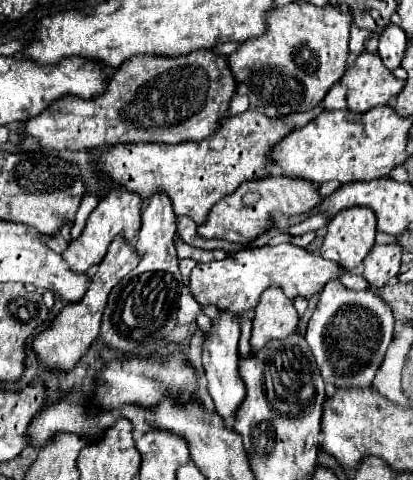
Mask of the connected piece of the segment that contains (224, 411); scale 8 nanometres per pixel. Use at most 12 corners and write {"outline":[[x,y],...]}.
{"outline":[[223,313],[203,345],[215,411],[233,419],[239,379],[239,323]]}

